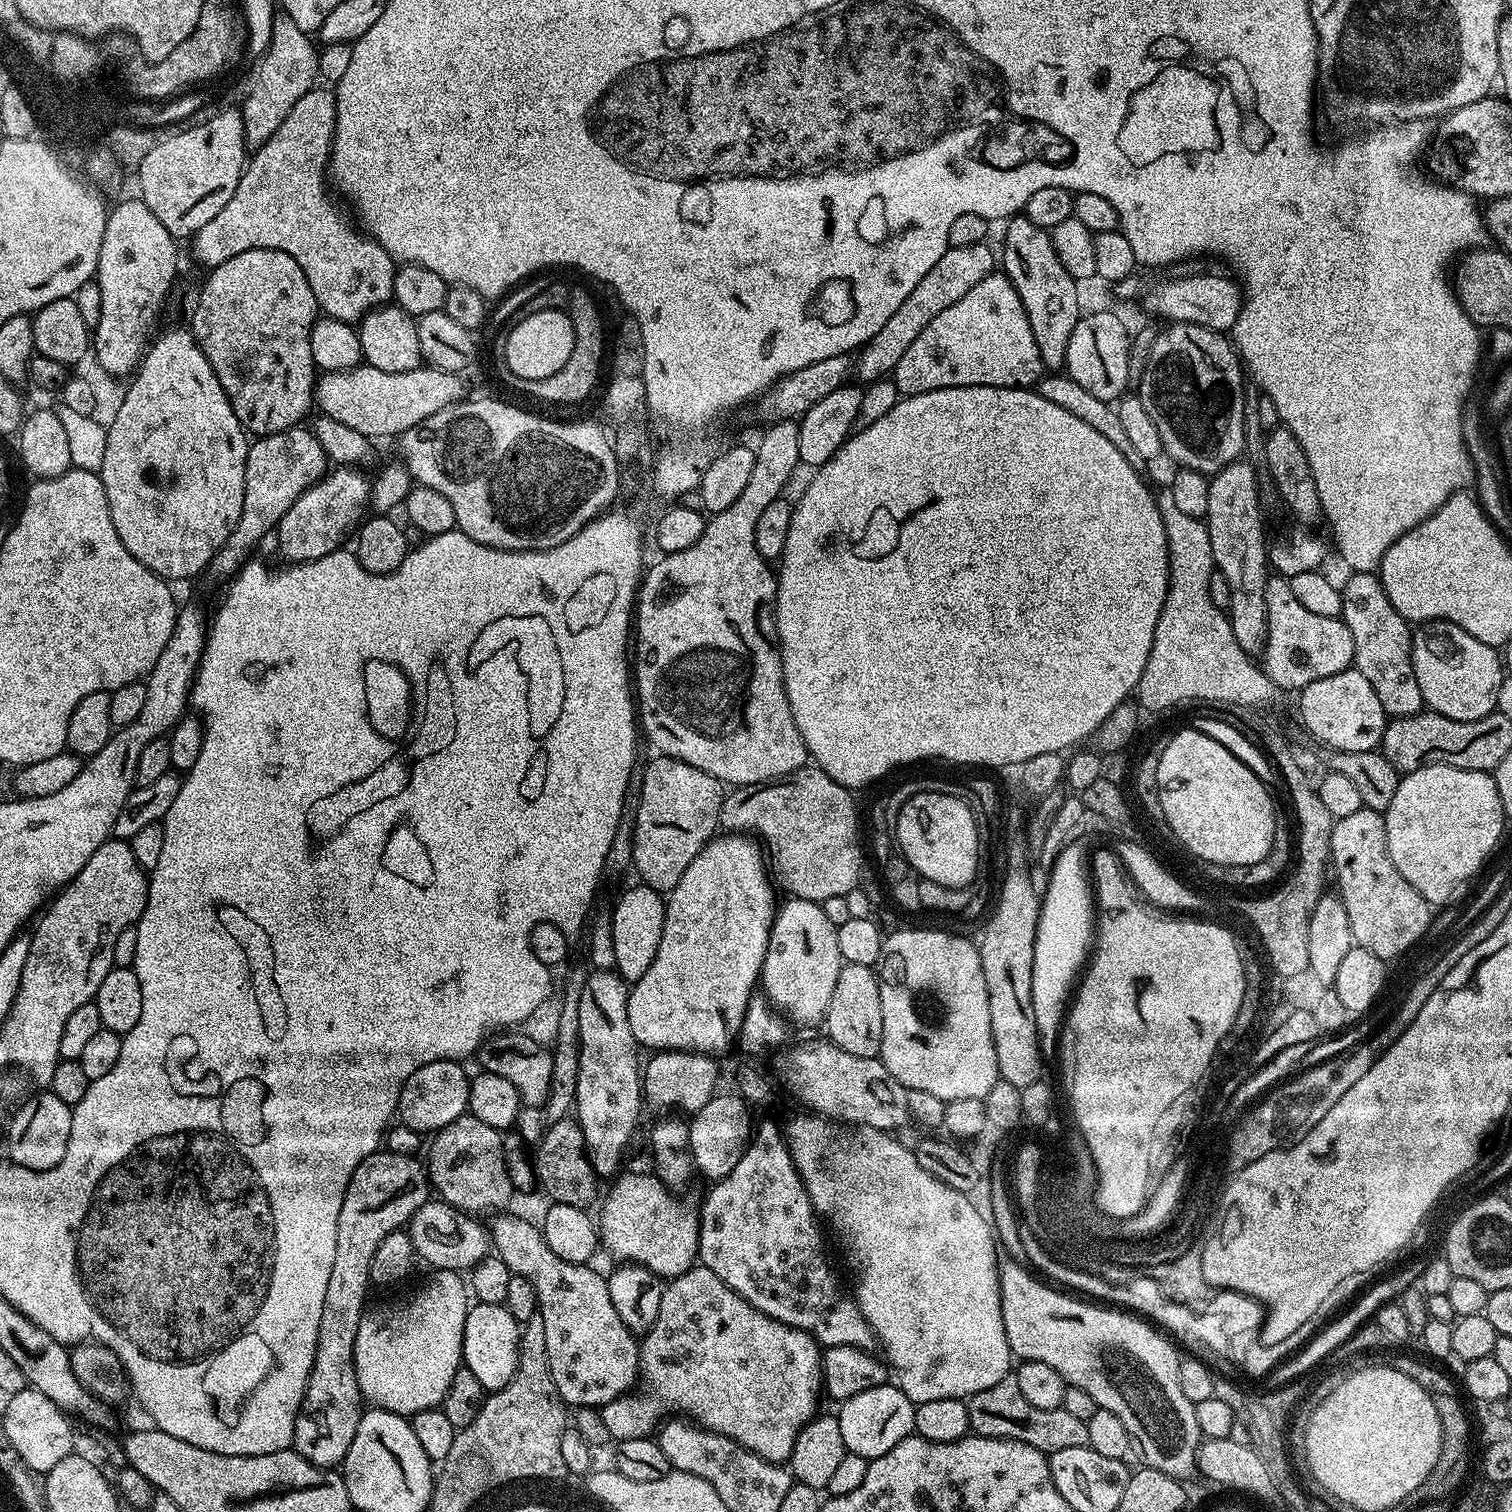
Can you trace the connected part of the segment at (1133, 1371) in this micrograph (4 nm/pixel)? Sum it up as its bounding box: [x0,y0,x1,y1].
[999,1260,1202,1482]

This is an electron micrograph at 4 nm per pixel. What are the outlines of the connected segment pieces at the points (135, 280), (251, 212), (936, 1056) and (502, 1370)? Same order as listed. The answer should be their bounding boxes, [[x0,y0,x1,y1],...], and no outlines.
[[90,198,177,377],[190,86,398,326],[874,928,1000,1102],[463,1303,521,1393]]

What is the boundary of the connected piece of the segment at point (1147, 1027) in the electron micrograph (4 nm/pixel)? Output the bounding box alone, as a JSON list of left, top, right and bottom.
[1070,850,1244,1222]

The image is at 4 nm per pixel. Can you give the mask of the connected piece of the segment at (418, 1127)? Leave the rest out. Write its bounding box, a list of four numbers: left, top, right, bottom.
[399,1060,470,1134]

